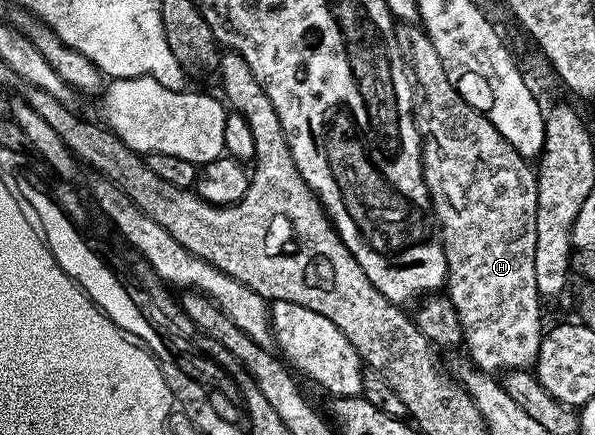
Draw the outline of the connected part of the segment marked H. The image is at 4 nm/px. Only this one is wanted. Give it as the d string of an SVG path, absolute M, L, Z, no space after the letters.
M406 24L401 27L401 37L406 37L405 45L408 47L408 66L412 71L412 82L420 95L420 102L426 105L426 110L430 113L430 118L419 117L417 119L418 132L422 136L422 171L426 177L426 187L430 193L430 205L434 208L434 215L438 217L438 225L442 228L442 247L446 249L446 273L448 275L448 297L456 308L460 316L462 325L462 337L464 339L465 349L470 349L468 355L469 361L473 363L479 371L485 372L491 376L497 375L497 370L509 372L511 370L525 370L533 367L538 360L538 349L542 343L544 326L542 327L542 305L543 299L538 293L536 284L536 204L538 203L538 179L531 163L527 159L521 158L496 132L496 128L488 121L485 114L470 107L460 95L456 88L449 83L448 76L440 62L439 53L432 46L432 40L427 36L423 27L418 24Z

